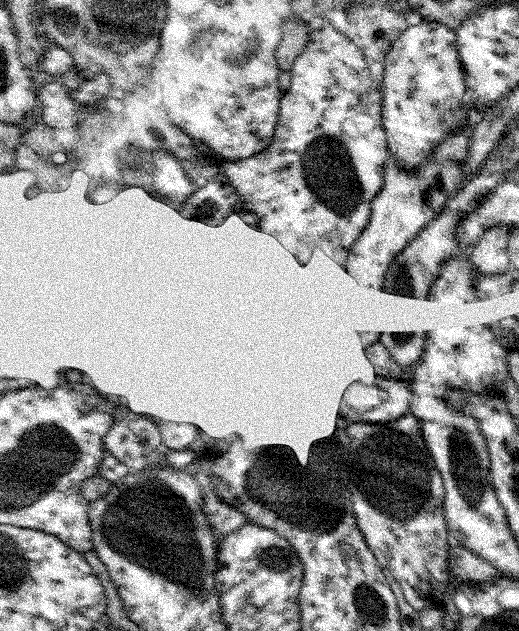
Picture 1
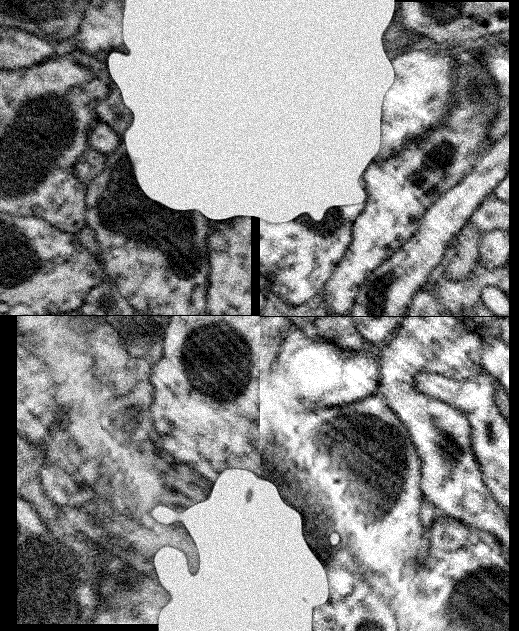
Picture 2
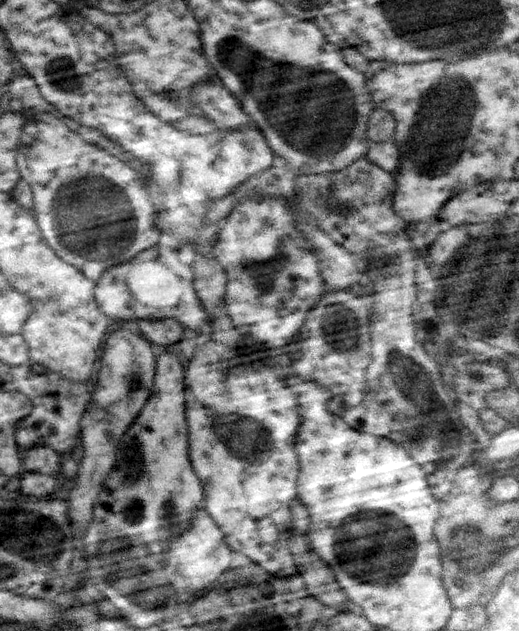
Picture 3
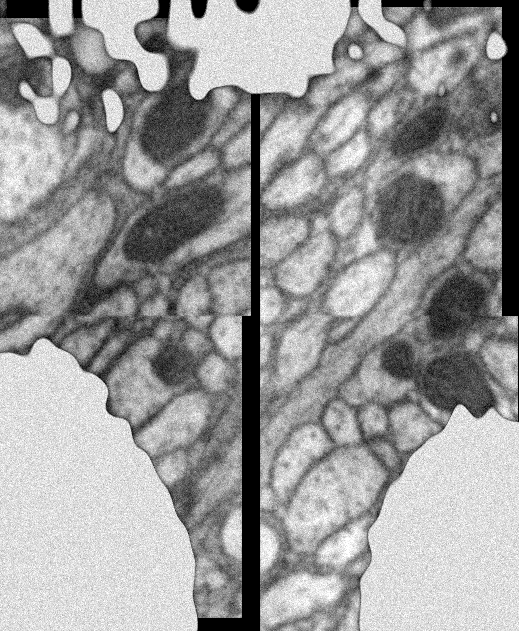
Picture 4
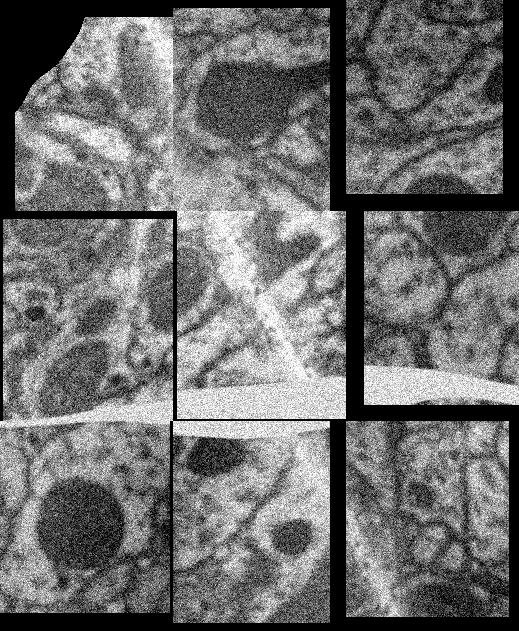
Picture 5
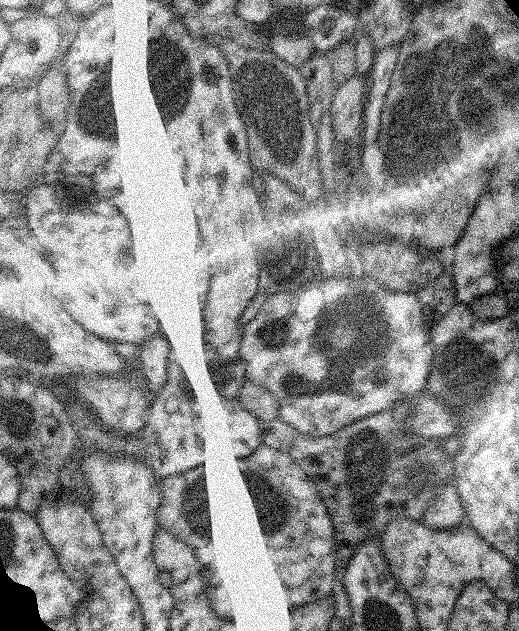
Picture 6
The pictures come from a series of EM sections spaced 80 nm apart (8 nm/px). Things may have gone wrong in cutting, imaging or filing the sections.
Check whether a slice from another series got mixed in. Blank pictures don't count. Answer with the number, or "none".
4

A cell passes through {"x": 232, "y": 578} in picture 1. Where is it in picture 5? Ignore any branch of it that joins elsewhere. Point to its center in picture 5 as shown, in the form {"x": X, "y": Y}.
{"x": 418, "y": 56}

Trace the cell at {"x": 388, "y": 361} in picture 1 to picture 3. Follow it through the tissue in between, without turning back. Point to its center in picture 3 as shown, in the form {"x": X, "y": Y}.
{"x": 165, "y": 332}

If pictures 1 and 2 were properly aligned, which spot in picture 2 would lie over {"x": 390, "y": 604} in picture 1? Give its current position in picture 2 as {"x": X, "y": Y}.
{"x": 387, "y": 616}

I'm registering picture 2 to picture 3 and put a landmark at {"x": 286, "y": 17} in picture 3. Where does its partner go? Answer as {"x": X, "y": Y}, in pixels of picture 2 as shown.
{"x": 131, "y": 281}

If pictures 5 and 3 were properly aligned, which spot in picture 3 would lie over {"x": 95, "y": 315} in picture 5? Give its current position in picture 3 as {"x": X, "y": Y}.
{"x": 406, "y": 376}

